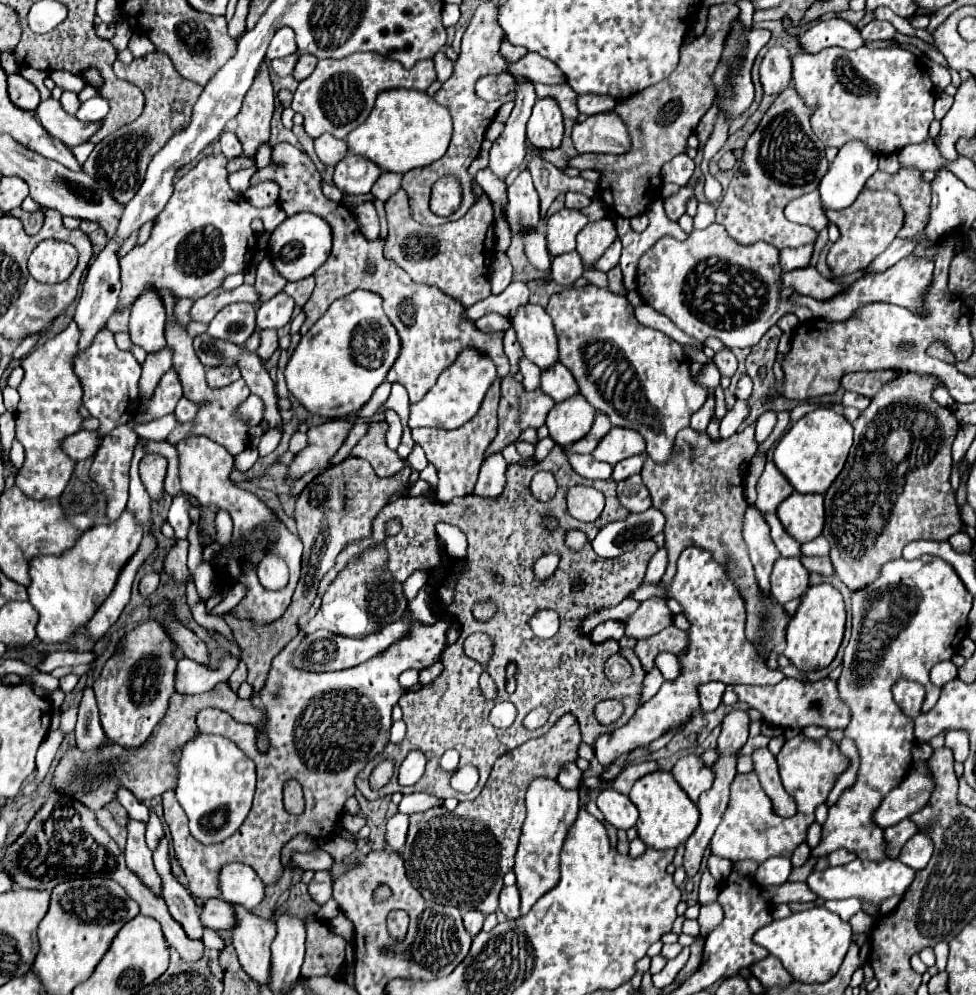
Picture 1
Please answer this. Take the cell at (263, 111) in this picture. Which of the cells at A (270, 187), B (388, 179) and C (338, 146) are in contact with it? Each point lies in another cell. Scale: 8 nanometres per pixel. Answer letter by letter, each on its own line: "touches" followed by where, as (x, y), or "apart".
A: apart
B: apart
C: apart

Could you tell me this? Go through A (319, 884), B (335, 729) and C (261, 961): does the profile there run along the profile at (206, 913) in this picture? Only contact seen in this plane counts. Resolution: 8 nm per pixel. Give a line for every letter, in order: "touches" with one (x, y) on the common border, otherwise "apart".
A: apart
B: touches (213, 896)
C: touches (233, 918)

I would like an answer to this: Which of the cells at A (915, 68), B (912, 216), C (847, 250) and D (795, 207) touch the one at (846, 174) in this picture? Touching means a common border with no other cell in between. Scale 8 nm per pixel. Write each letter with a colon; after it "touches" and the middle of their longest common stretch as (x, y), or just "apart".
A: touches (860, 143)
B: touches (868, 178)
C: touches (846, 206)
D: touches (820, 200)

